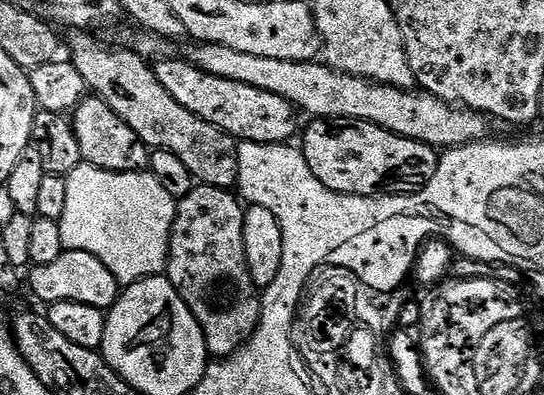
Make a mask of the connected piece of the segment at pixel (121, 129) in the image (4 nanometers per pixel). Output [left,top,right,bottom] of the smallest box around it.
[70,97,149,173]

